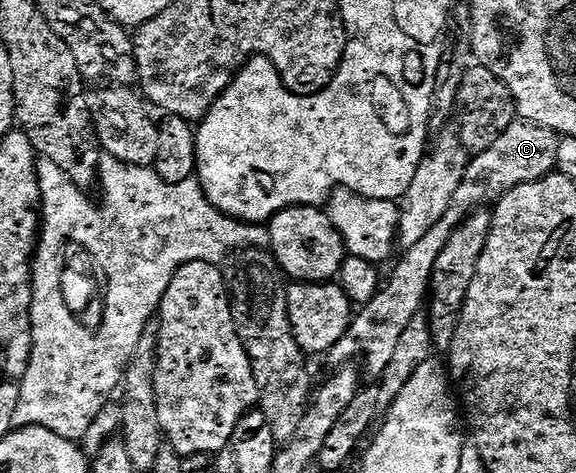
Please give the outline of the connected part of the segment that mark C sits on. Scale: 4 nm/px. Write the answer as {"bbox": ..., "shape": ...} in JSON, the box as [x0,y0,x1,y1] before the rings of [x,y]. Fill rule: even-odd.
{"bbox":[334,119,560,379],"shape":[[[516,119],[497,139],[497,143],[493,143],[493,147],[474,154],[470,158],[461,187],[457,187],[457,195],[453,195],[453,203],[449,207],[449,211],[445,211],[445,215],[441,215],[441,219],[429,231],[429,235],[425,235],[425,239],[421,239],[412,249],[406,250],[402,254],[403,258],[400,259],[399,266],[392,271],[388,281],[386,278],[385,284],[380,288],[377,296],[354,314],[351,326],[335,345],[334,352],[347,357],[343,359],[355,359],[351,357],[363,356],[368,371],[375,376],[375,379],[382,378],[389,363],[393,363],[393,355],[397,352],[397,342],[401,340],[405,327],[409,327],[411,320],[420,316],[422,309],[419,308],[422,305],[424,308],[425,298],[431,287],[433,267],[437,263],[437,255],[441,255],[441,251],[445,251],[445,243],[449,243],[449,235],[453,235],[455,228],[472,213],[478,213],[484,207],[494,206],[499,198],[504,197],[509,191],[513,191],[513,187],[521,187],[521,183],[533,183],[537,179],[548,177],[550,173],[556,172],[559,163],[557,151],[560,140],[560,134],[554,133],[549,127],[541,127],[532,121]]]}

